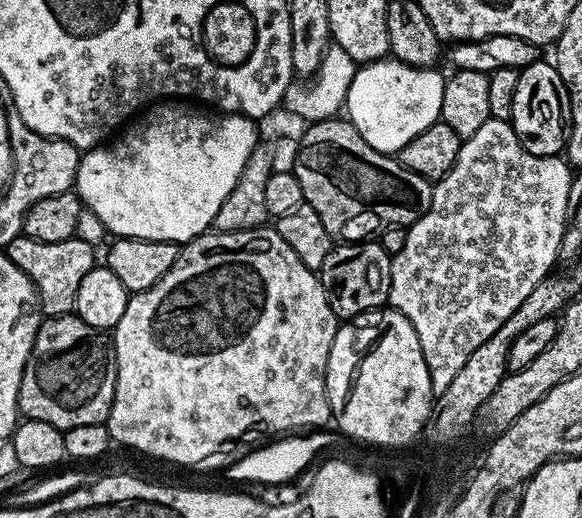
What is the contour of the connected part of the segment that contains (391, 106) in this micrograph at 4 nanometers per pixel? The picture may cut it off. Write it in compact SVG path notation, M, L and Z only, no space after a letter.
M390 57L378 59L376 63L362 64L349 85L346 118L357 129L357 133L361 133L361 137L373 145L373 149L394 156L405 145L409 145L417 133L440 122L445 79L437 72L426 67L410 67Z

